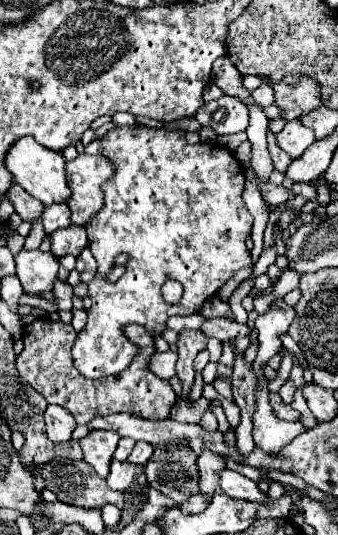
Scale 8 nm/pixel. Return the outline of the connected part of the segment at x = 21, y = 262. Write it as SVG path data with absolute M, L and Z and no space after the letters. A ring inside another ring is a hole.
M20 251L16 257L16 275L24 287L26 293L38 295L38 293L48 293L54 289L54 281L58 277L60 261L52 251Z

